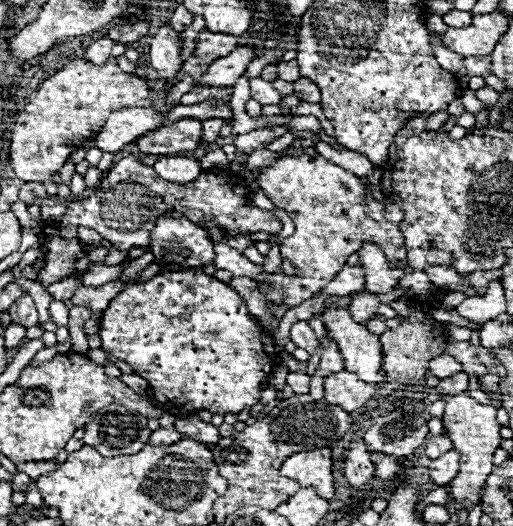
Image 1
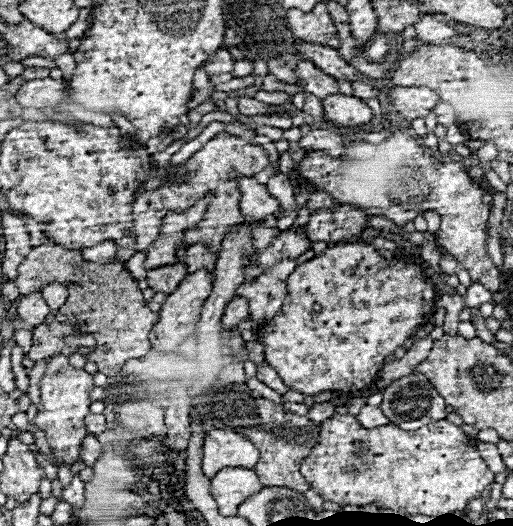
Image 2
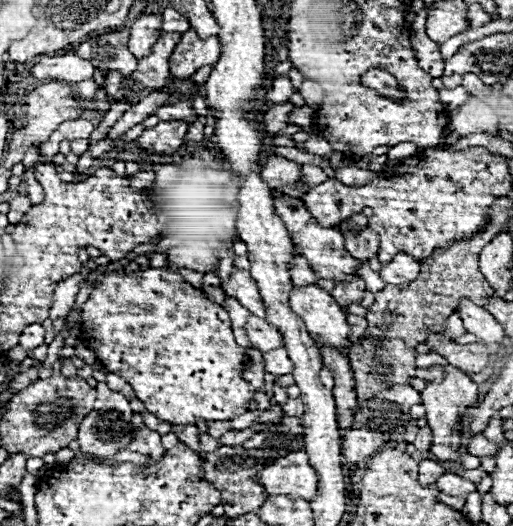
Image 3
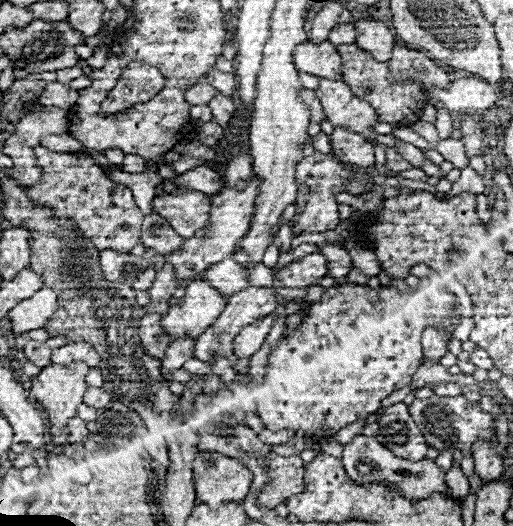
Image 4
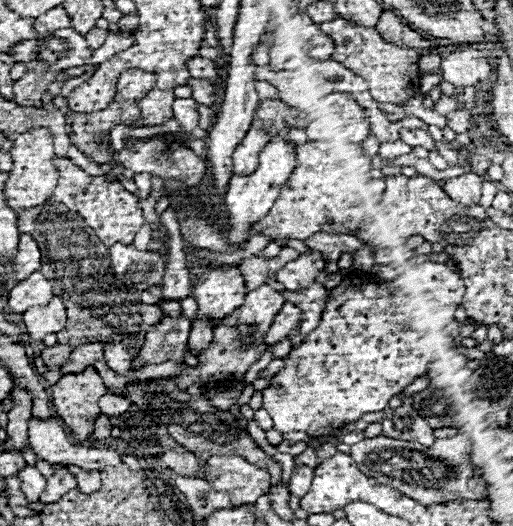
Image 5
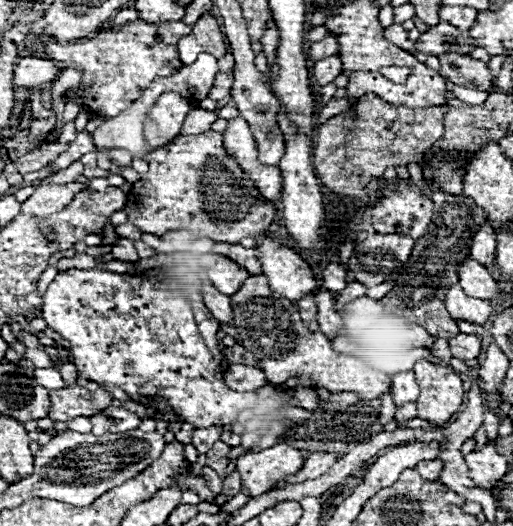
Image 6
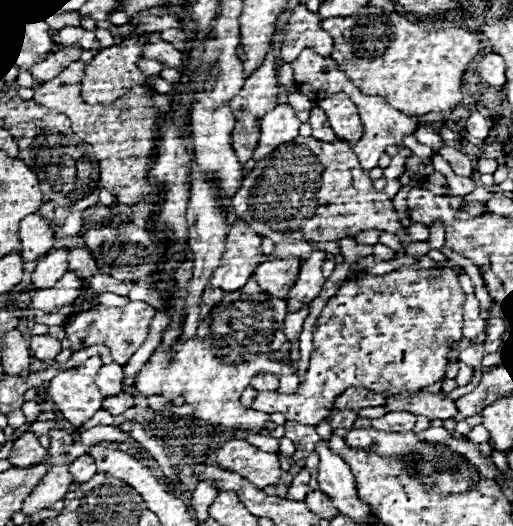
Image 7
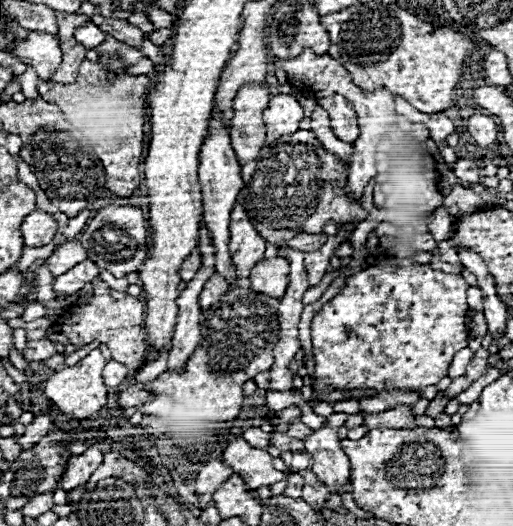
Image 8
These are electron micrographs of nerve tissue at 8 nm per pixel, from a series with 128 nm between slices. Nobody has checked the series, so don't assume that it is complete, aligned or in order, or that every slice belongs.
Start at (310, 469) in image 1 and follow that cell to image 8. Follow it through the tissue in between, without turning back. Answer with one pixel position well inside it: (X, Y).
(255, 465)

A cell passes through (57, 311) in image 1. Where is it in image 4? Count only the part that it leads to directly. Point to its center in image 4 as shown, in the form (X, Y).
(479, 358)

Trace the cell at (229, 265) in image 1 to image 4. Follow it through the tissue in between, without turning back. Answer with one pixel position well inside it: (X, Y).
(247, 307)

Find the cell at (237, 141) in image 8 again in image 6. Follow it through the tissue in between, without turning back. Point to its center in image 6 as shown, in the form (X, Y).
(256, 104)

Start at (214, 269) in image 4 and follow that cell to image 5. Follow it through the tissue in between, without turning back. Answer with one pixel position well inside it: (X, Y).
(256, 270)

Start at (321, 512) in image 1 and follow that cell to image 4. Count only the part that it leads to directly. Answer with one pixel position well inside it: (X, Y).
(232, 517)

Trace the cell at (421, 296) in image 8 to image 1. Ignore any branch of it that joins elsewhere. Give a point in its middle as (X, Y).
(189, 337)

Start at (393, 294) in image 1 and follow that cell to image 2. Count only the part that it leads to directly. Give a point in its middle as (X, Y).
(165, 281)

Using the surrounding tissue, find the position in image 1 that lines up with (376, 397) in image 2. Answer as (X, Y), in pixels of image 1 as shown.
(154, 418)

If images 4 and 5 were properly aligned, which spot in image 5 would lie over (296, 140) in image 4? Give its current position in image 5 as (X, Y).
(296, 134)

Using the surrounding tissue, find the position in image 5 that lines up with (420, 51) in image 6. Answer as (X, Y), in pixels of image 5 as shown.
(95, 57)

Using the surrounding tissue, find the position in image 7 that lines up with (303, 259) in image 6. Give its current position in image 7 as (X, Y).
(209, 259)

